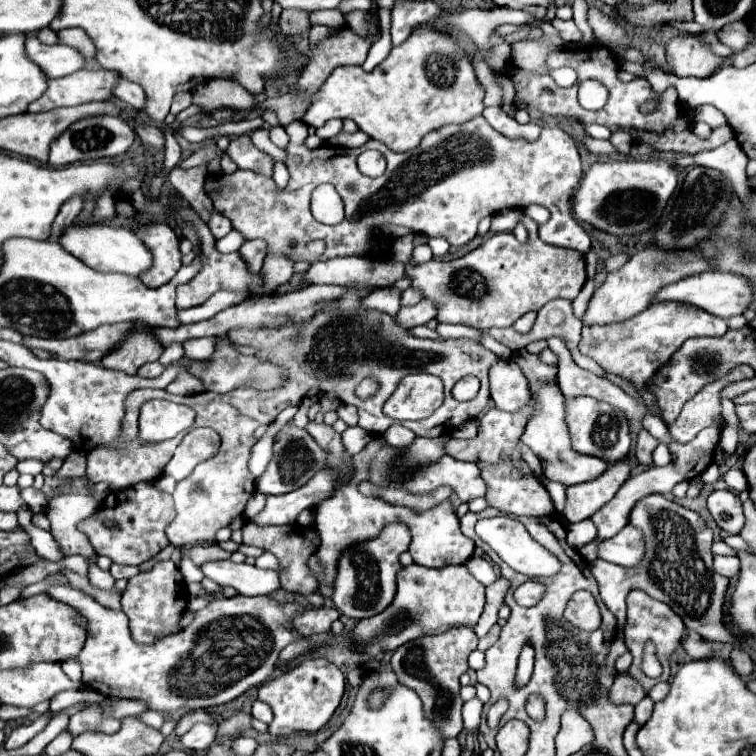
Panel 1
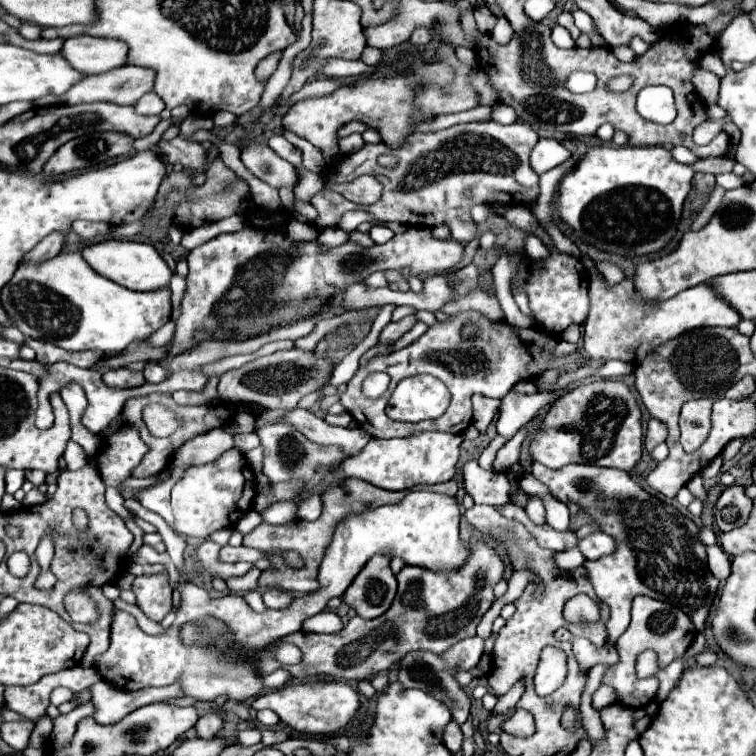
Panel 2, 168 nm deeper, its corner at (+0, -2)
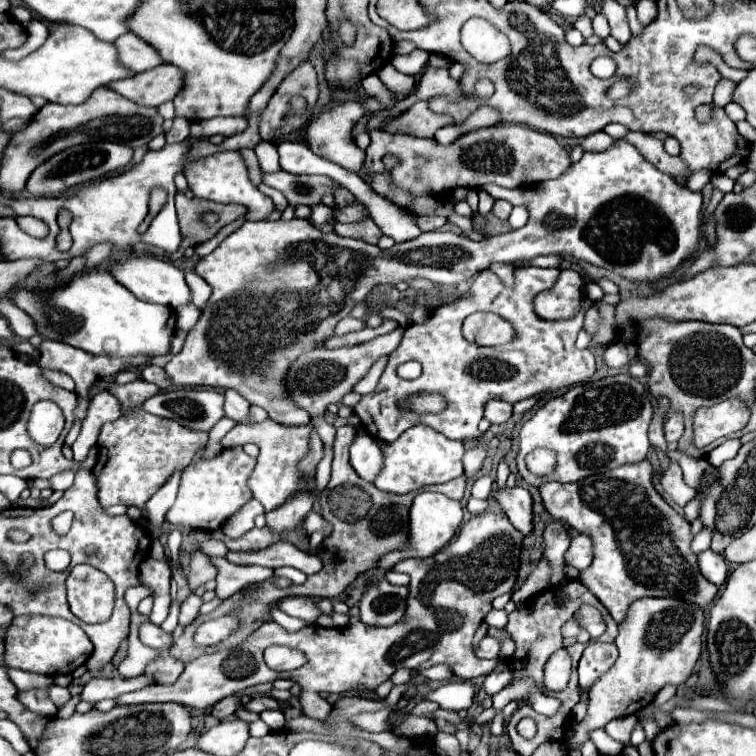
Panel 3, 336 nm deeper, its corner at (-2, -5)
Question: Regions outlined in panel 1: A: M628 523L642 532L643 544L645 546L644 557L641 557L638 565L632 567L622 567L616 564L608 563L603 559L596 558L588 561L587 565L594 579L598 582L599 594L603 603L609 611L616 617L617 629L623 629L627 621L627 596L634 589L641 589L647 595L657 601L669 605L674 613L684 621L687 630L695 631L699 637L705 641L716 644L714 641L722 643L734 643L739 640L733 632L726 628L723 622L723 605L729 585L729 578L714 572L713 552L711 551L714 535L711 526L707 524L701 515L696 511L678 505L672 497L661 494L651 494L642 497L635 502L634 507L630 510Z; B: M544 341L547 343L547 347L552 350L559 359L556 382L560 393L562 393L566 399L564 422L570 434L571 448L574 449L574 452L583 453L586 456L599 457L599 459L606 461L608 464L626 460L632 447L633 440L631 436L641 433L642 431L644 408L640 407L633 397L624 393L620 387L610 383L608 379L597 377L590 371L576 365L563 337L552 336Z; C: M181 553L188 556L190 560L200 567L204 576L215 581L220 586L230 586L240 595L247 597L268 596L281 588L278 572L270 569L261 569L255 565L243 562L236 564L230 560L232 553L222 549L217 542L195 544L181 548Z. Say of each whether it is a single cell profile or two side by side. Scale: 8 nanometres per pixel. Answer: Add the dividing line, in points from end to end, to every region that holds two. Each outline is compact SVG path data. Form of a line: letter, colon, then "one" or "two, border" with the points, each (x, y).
A: one
B: two, border (566, 400), (573, 396), (588, 395), (616, 406), (625, 414), (631, 435)
C: two, border (229, 560), (211, 560), (205, 562), (200, 567)

